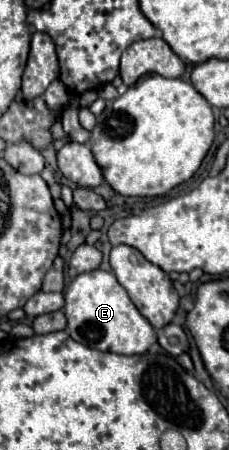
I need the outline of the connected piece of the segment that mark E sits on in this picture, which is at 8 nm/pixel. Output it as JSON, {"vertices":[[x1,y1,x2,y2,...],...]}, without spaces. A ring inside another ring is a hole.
{"vertices":[[93,270,79,274,65,290,65,308,67,316,67,332,73,340,103,352,117,352,117,354,145,354,151,344,157,342,155,328,149,324,147,318,131,302,125,288,117,282,113,272]]}

